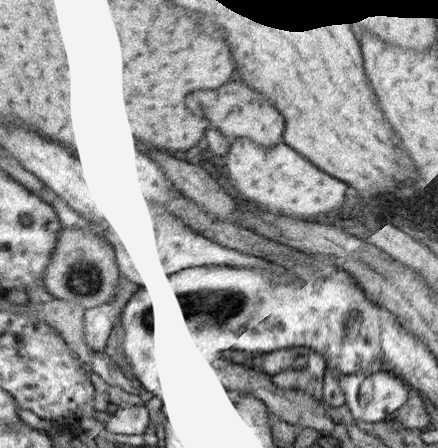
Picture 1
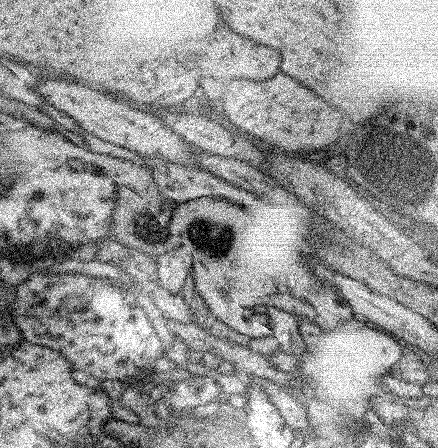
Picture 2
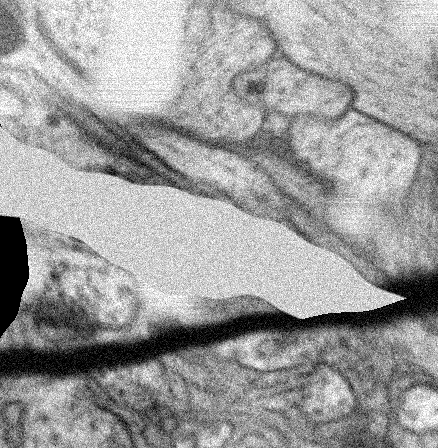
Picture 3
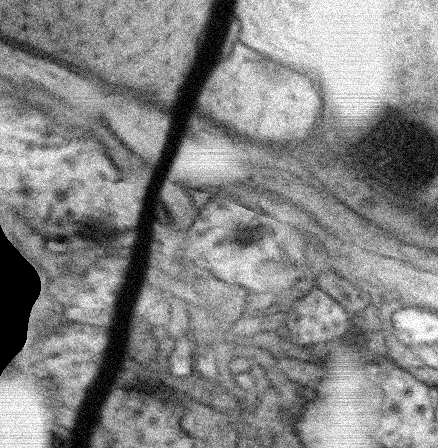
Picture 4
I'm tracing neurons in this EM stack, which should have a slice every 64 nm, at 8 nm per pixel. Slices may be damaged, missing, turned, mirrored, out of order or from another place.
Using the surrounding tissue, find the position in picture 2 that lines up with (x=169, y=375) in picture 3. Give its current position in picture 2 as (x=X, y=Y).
(x=158, y=337)

